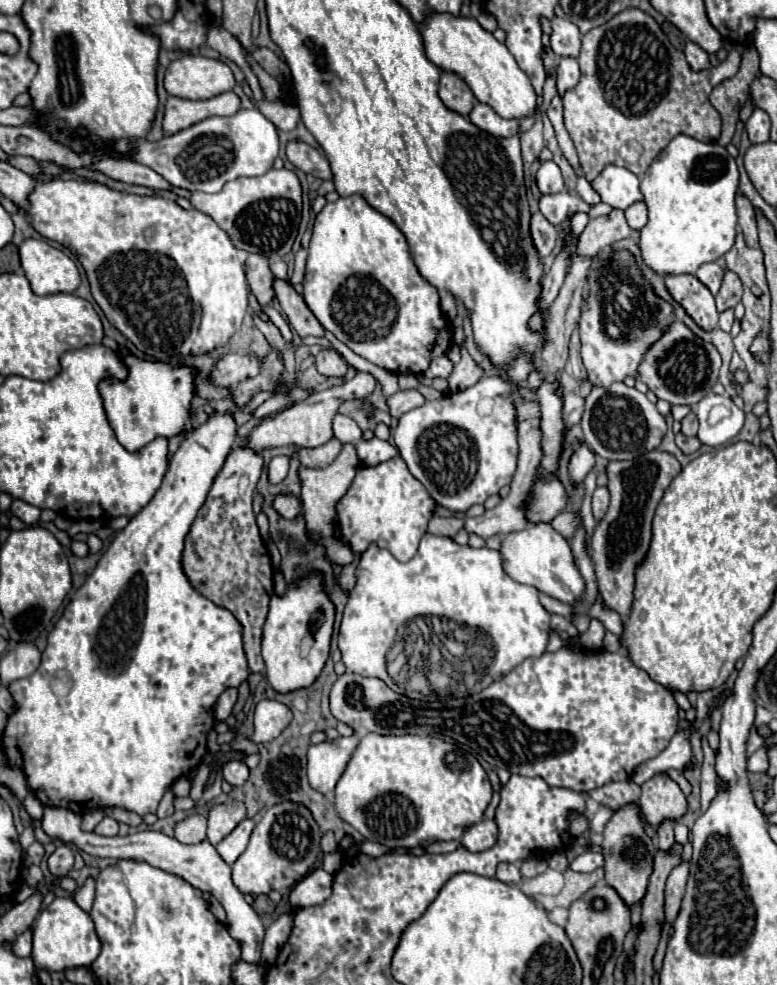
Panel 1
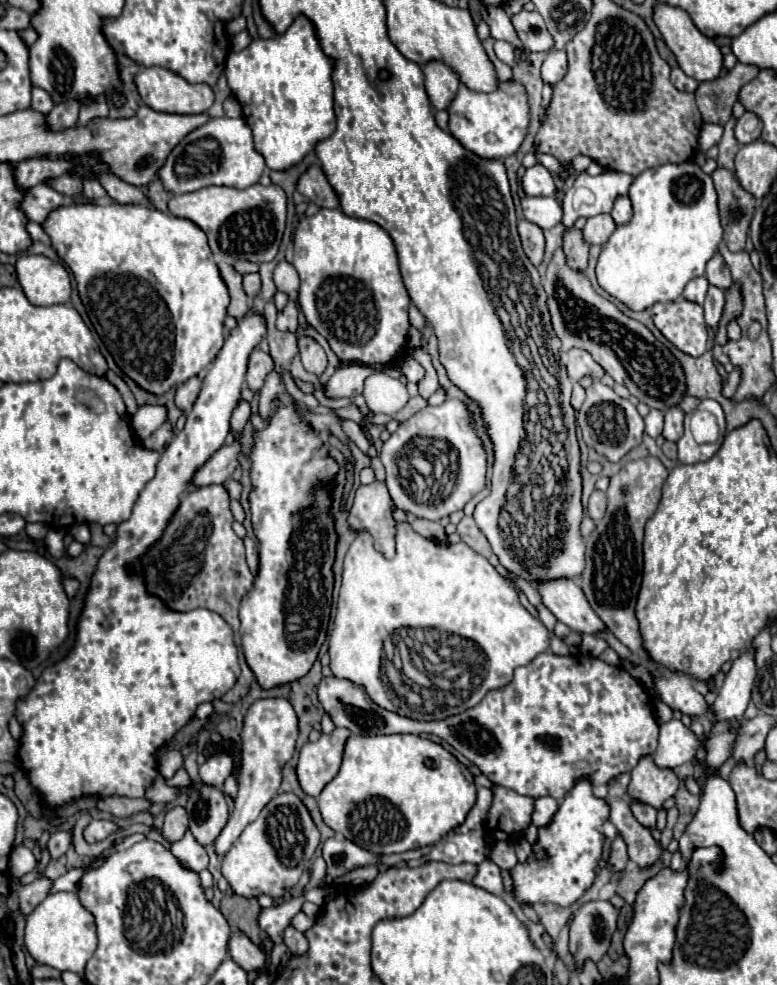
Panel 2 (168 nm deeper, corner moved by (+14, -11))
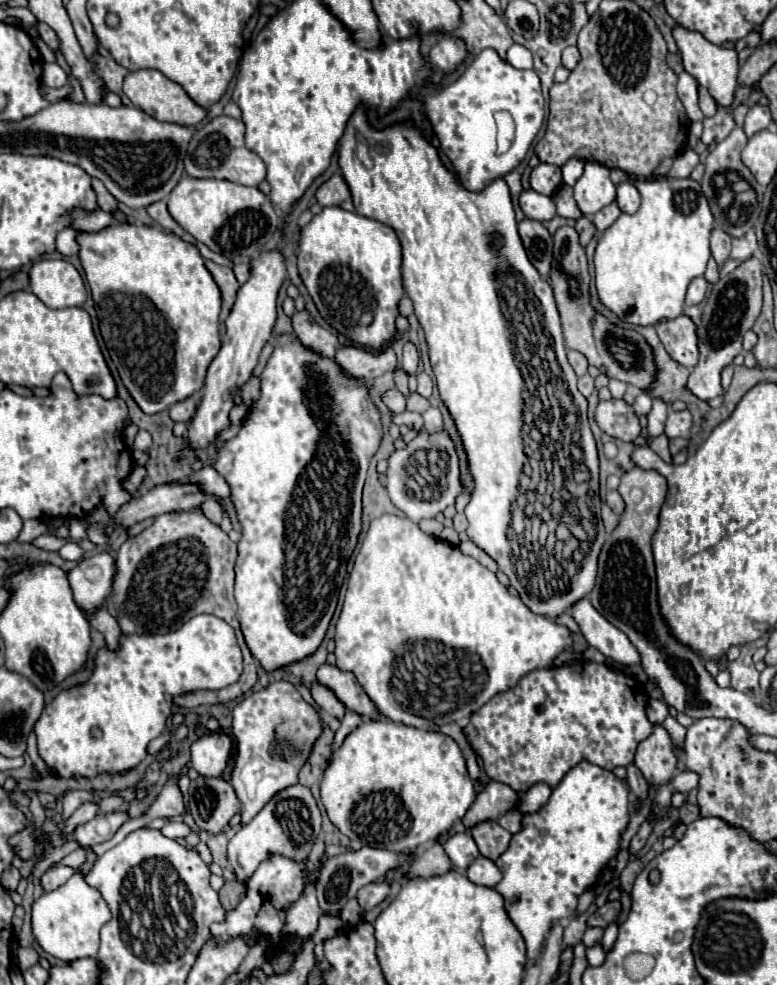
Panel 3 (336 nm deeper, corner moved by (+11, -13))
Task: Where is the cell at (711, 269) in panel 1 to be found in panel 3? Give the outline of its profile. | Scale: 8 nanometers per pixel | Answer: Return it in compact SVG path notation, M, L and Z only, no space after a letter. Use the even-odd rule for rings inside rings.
M703 276L699 278L693 278L689 288L687 288L687 298L685 298L685 304L687 306L697 306L705 300L705 292L707 292L707 280Z

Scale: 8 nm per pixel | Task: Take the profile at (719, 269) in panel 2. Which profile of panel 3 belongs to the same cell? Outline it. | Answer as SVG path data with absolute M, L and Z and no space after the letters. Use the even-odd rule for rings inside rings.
M713 228L713 232L711 232L711 252L713 252L713 258L717 260L717 264L723 266L725 260L727 260L727 254L731 252L731 236L725 230Z

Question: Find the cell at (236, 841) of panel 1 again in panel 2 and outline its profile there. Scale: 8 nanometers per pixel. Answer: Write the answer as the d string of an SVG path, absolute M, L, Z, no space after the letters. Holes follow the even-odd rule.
M282 698L258 700L248 708L242 732L242 770L238 776L240 786L236 796L236 808L214 842L214 850L218 856L224 856L230 850L230 846L242 834L242 830L250 822L254 822L262 808L276 796L282 780L282 766L292 758L296 738L298 738L298 718L288 700Z

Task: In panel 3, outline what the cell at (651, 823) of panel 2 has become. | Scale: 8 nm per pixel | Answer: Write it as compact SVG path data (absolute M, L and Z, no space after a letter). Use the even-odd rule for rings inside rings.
M631 762L627 764L627 784L637 798L647 798L647 780L643 778L641 770Z

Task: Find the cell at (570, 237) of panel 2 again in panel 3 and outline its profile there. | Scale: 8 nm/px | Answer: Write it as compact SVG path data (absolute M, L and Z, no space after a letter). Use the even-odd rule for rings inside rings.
M581 216L581 218L577 220L575 230L579 230L579 236L581 236L583 246L587 246L589 240L593 238L593 234L595 234L595 226L593 226L593 222L591 222L587 216Z

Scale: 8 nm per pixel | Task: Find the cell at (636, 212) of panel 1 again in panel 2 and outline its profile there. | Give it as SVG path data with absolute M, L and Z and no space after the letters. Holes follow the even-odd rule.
M622 196L622 198L616 200L614 210L612 210L612 218L614 218L614 222L618 226L630 222L630 218L632 218L632 204L630 204L630 200L626 196Z

